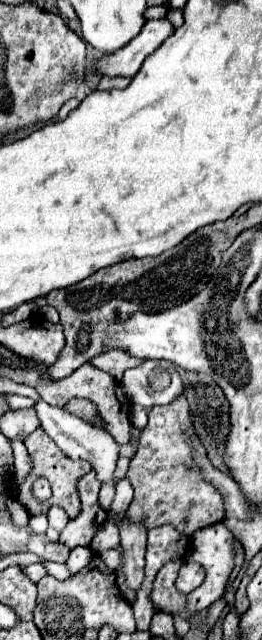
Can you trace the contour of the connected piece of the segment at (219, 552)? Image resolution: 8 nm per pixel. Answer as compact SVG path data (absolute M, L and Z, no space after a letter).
M217 523L217 525L205 527L205 529L199 529L197 533L193 533L189 559L197 561L205 569L207 577L199 589L195 589L191 595L187 595L189 611L203 611L223 595L227 579L235 567L235 545L233 545L235 541L237 541L237 537L233 535L233 531L225 523Z

